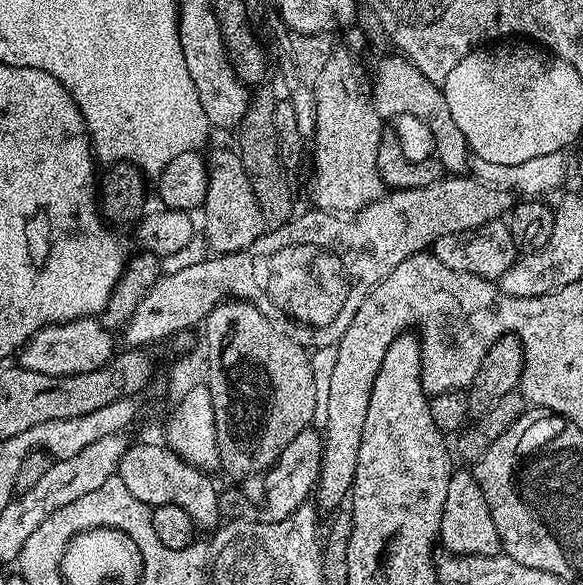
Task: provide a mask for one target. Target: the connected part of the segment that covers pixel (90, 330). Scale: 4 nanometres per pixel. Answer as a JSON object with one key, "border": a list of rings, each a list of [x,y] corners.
{"border":[[[83,316],[64,324],[50,324],[37,330],[23,343],[17,353],[18,367],[37,370],[37,374],[89,374],[89,370],[101,370],[116,355],[112,329],[106,328],[98,318]]]}

